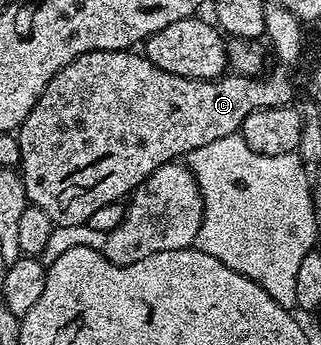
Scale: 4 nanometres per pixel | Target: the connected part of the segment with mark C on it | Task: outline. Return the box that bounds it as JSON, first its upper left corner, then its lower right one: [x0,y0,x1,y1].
[17,49,296,226]

